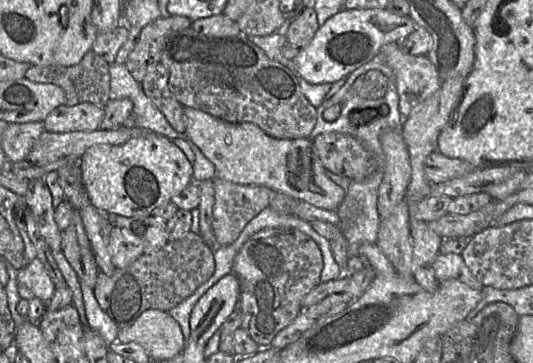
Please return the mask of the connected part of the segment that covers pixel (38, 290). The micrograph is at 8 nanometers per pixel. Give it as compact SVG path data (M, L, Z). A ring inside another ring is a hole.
M37 258L19 270L16 280L18 285L28 287L34 297L45 303L52 299L56 290L55 283Z

